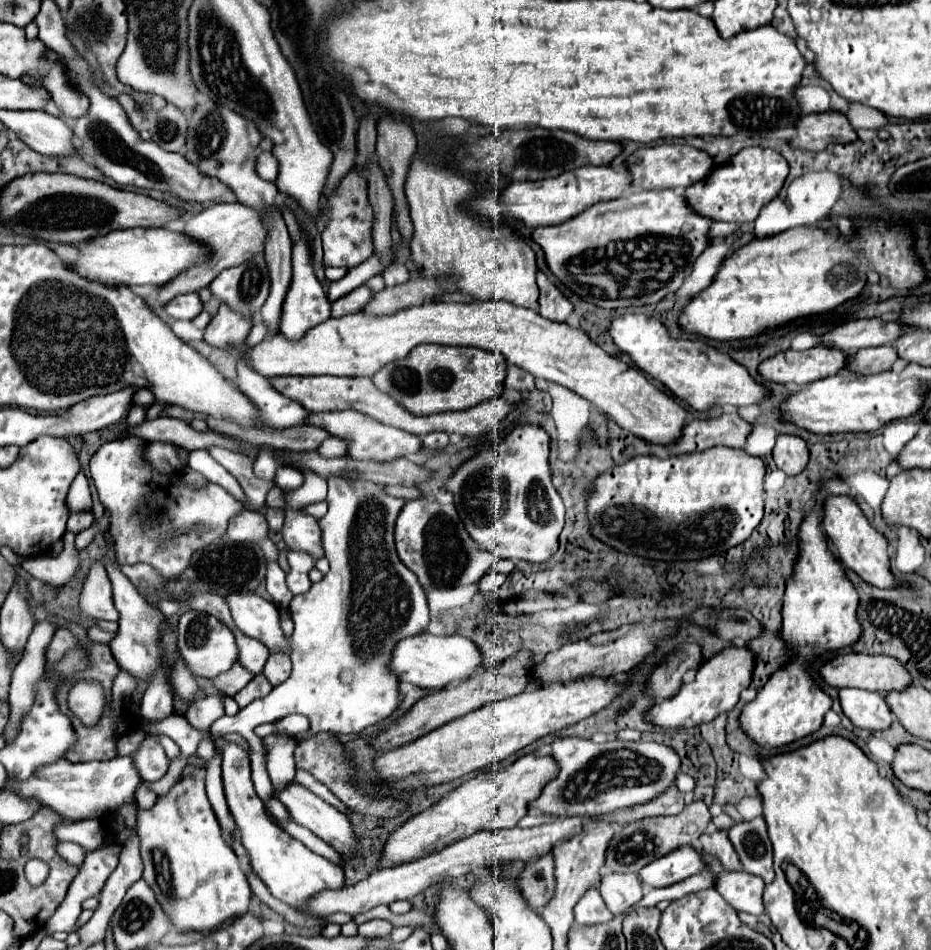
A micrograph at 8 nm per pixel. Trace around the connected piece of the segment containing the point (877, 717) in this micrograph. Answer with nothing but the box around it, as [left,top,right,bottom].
[839,687,891,731]

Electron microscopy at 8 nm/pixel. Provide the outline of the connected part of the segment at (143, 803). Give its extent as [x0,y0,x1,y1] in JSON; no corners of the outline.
[137,783,157,809]

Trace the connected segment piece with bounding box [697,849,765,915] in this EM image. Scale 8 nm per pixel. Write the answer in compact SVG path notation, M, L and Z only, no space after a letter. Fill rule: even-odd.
M697 849L705 861L705 869L715 875L713 889L721 893L721 897L735 907L737 911L745 911L751 915L761 915L765 911L763 907L763 887L765 883L757 875L749 875L745 871L729 871L723 869L721 861L717 857L705 855L701 849Z

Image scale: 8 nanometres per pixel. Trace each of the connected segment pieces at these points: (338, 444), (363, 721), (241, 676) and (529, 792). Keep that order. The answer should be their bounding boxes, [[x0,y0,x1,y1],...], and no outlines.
[[317,437,347,457],[211,477,431,801],[209,661,255,695],[379,753,557,869]]

